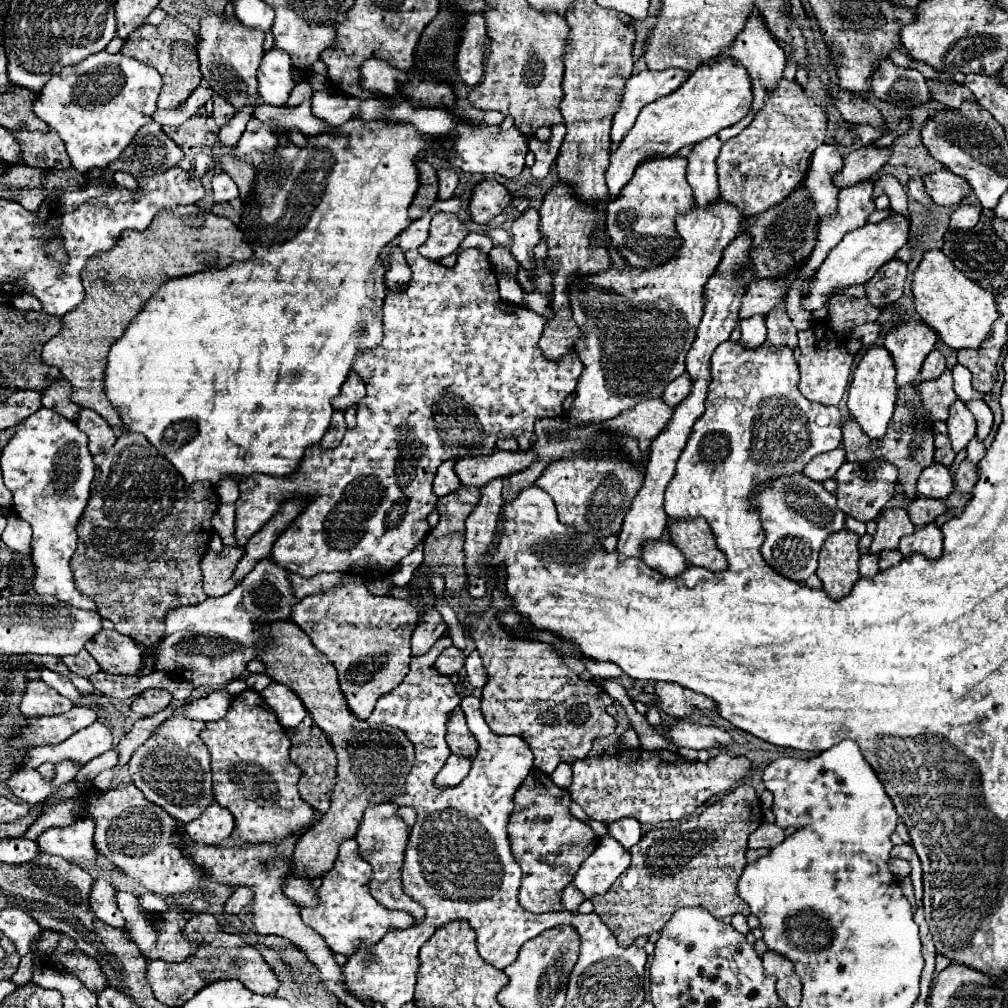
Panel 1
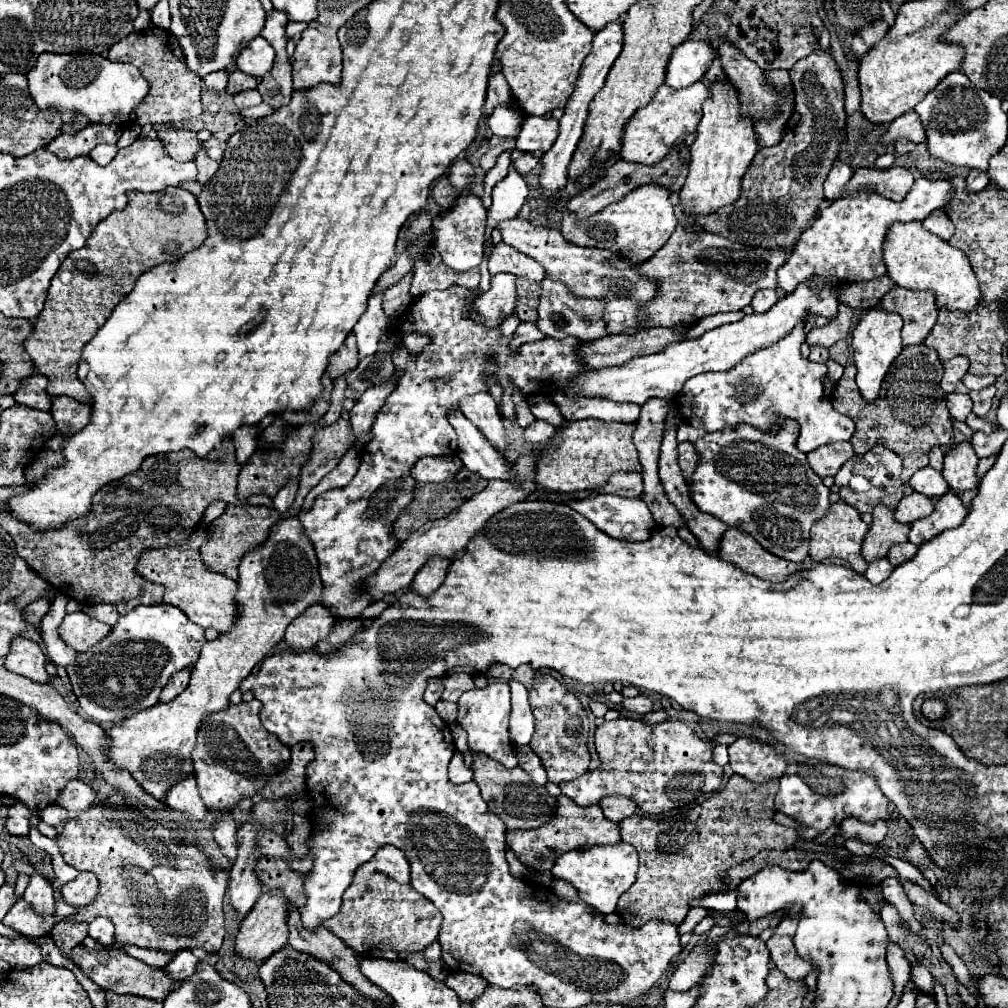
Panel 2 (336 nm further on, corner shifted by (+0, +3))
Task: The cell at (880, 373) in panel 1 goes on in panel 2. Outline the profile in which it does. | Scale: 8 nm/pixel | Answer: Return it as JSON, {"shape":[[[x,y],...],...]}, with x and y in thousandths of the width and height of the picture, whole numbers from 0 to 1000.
{"shape":[[[869,305],[859,307],[857,313],[853,314],[851,322],[847,324],[845,348],[847,348],[847,362],[851,364],[849,380],[851,380],[851,386],[859,398],[865,398],[869,394],[881,364],[885,362],[885,358],[889,356],[889,352],[895,346],[893,328],[895,328],[895,314],[889,311],[877,309],[877,307],[869,307]]]}

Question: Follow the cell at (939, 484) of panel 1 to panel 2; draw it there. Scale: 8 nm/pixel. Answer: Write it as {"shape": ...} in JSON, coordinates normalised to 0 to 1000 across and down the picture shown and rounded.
{"shape":[[[917,463],[917,465],[911,465],[905,473],[903,473],[903,483],[909,487],[909,489],[915,489],[919,493],[933,493],[937,489],[942,487],[940,479],[937,477],[935,469],[925,465],[925,463]]]}

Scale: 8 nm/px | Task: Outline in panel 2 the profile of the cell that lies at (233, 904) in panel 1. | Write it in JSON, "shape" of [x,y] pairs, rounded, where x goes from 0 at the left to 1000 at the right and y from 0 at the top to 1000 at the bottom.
{"shape":[[[185,941],[185,943],[175,945],[175,949],[163,959],[163,965],[165,965],[173,975],[179,975],[179,973],[183,973],[185,969],[190,967],[192,959],[194,959],[194,947]]]}

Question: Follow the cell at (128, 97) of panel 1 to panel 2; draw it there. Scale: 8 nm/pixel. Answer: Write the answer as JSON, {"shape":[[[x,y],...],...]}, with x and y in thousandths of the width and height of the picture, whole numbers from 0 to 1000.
{"shape":[[[42,53],[28,72],[28,88],[40,108],[58,106],[63,120],[71,122],[75,112],[83,112],[89,122],[113,122],[127,126],[131,106],[147,92],[147,82],[133,64],[111,63],[99,55],[54,55]]]}

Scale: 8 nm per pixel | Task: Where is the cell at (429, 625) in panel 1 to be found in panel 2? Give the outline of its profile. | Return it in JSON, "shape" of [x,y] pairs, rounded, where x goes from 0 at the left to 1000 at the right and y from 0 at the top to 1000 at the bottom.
{"shape":[[[427,553],[423,561],[413,568],[409,584],[421,592],[425,592],[429,586],[435,584],[437,578],[440,578],[442,564],[446,561],[446,555],[442,553]]]}

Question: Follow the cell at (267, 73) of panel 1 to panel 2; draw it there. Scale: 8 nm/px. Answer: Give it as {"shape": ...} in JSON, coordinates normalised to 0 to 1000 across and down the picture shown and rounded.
{"shape":[[[254,37],[252,41],[248,41],[238,55],[234,57],[234,66],[250,76],[262,76],[262,72],[266,72],[266,68],[270,68],[270,61],[272,61],[272,49],[266,41],[262,41],[262,37]]]}

